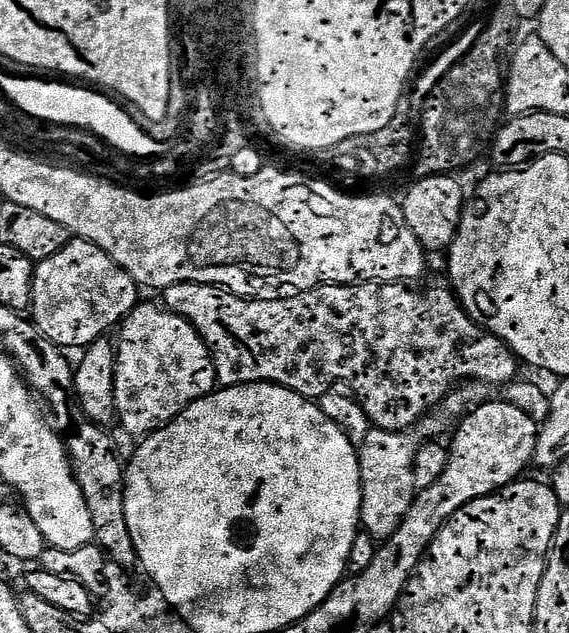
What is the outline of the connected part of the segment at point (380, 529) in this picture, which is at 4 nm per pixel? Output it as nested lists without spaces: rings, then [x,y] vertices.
[[[429,414],[416,425],[415,431],[388,432],[370,427],[369,433],[359,441],[357,461],[361,467],[361,528],[371,535],[384,538],[400,526],[413,497],[413,463],[422,438],[437,438],[441,432],[441,420],[437,414]]]

